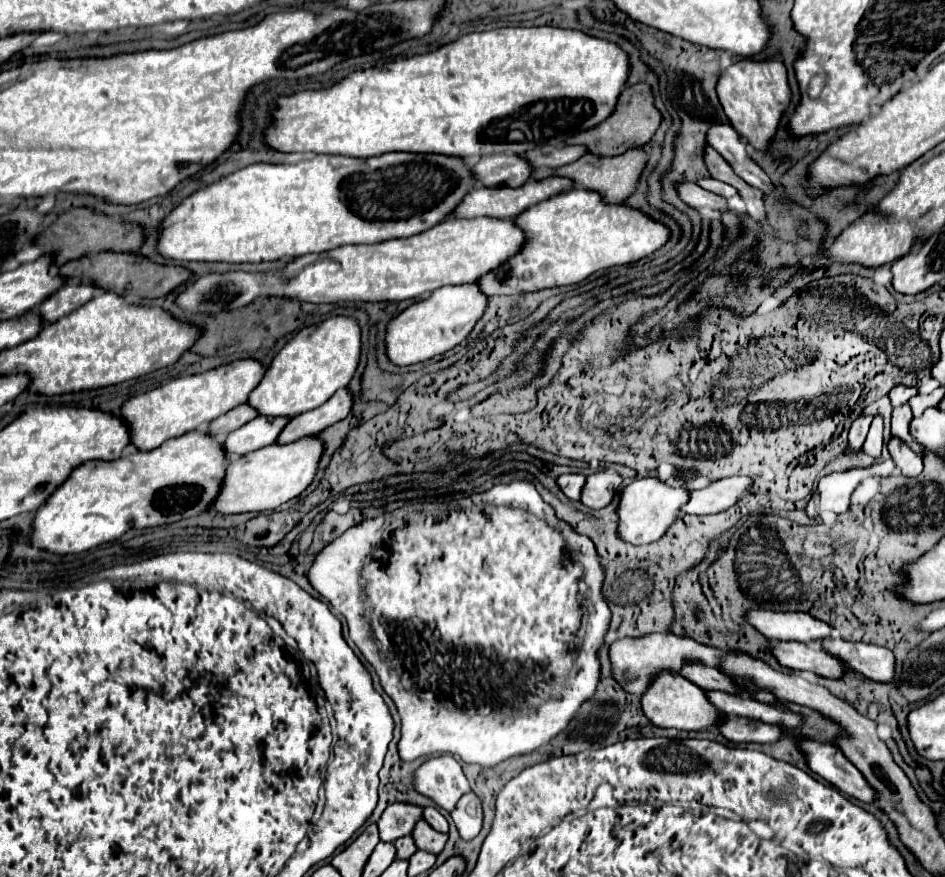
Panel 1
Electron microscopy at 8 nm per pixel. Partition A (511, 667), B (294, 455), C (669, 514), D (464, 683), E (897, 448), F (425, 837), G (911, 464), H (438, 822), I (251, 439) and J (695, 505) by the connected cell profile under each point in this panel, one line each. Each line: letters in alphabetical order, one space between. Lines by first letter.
A D
B
C
E G
F
H
I
J

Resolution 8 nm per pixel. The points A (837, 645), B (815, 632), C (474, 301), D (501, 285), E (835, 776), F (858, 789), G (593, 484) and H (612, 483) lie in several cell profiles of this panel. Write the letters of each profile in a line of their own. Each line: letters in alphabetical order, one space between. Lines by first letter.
A
B
C
D
E F
G H

